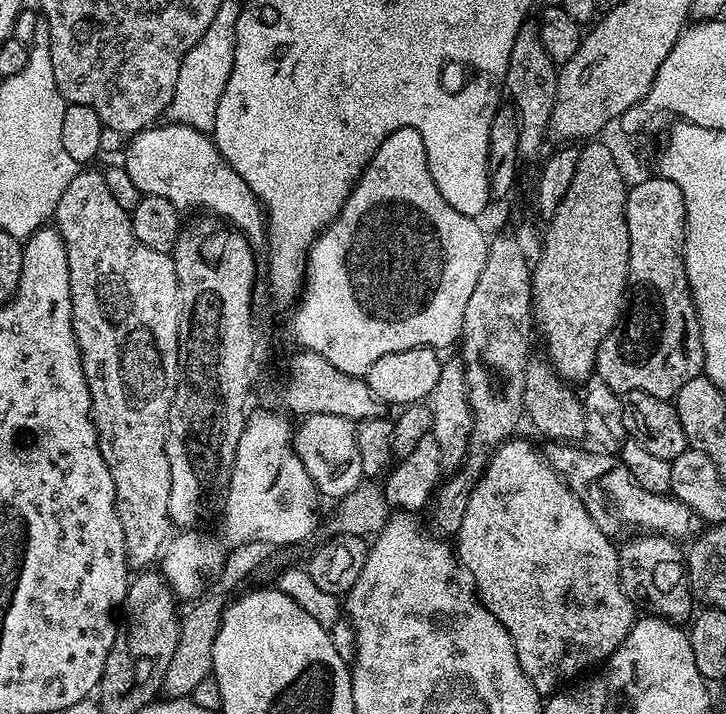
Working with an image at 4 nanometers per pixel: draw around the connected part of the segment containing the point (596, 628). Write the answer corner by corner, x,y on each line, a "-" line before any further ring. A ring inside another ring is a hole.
516,439
505,440
489,457
485,472
480,476
480,480
471,492
466,514
463,515
462,526
457,532
456,553
457,559
476,583
476,595
480,597
486,610
490,614
494,614
494,618
498,618
498,622
502,622
502,626
506,626
526,678
532,683
539,696
547,698
561,686
575,681
581,674
603,665
604,661
614,654
614,650
618,650
618,646
626,638
626,634
630,634
632,625
638,619
638,612
631,598
625,594
620,581
620,553
617,545
615,543
612,545
613,541
598,526
598,522
594,522
594,518
590,518
586,506
582,506
582,502
570,490
568,483
549,466
545,453
541,449
539,452
528,440

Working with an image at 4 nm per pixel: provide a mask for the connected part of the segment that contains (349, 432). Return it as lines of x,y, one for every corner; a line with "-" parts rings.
335,414
305,416
295,425
296,453
298,458
302,458
302,466
306,466
306,474
310,474
321,497
344,497
354,491
365,479
362,454
358,454
356,426
357,421
337,418

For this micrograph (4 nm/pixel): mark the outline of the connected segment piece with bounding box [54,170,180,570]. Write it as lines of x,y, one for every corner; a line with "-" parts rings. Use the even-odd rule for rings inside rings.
81,170
79,174
70,182
70,186
66,186
66,191
62,193
62,198
58,198
58,206
56,207
56,214
54,217
54,226
60,231
62,242
66,246
66,258
70,266
70,294
72,295
72,325
74,326
74,338
78,342
78,350
82,358
82,370
84,377
88,383
90,390
90,398
92,399
92,421
96,427
96,437
100,443
102,450
102,458
106,462
106,466
110,470
110,478
114,478
114,494
116,495
116,509
118,510
118,522
122,522
122,534
126,537
126,558
128,559
129,569
132,570
148,570
153,567
152,564
161,559
162,549
167,545
170,539
170,533
173,531
174,525
170,514
170,462
166,458
166,438
168,437
168,415
170,414
170,406
172,399
176,393
176,379
180,377
180,367
178,366
178,338
180,337
180,291
178,290
178,274
174,270
174,262
171,255
167,252
159,252
158,250
150,250
150,246
142,246
142,242
138,242
138,238
134,238
134,230
132,229
132,218
130,213
122,210
122,206
118,206
118,202
114,202
114,197
110,194
110,189
106,187
106,178
103,171
88,172
92,170

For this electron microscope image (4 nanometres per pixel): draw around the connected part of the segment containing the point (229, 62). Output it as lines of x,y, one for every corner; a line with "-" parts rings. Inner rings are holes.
221,3
218,14
214,14
214,22
210,22
206,34
202,34
200,41
182,58
182,66
178,70
178,86
174,86
174,98
166,113
171,123
185,124
206,133
211,133
216,125
218,102
222,98
222,90
226,90
226,82
234,66
236,23
240,10
239,3

